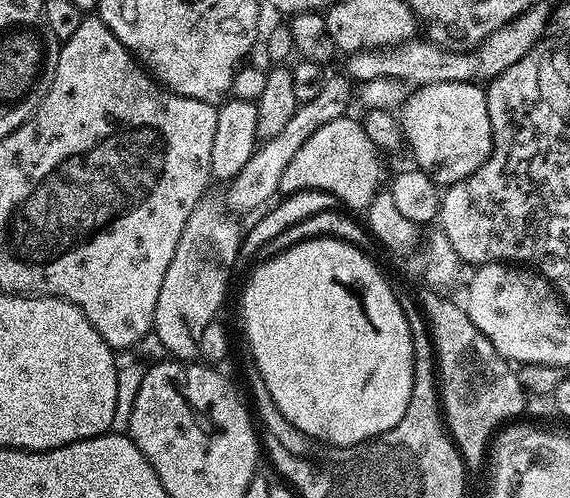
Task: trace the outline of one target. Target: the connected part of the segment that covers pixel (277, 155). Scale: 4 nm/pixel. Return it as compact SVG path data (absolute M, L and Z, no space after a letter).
M341 72L327 78L318 85L315 98L300 103L295 116L291 116L291 121L279 131L279 136L271 136L271 140L261 142L254 149L251 160L247 160L247 164L243 164L243 168L228 183L227 201L232 213L244 216L244 214L251 213L252 210L260 211L266 204L272 203L279 194L279 180L283 178L287 164L291 164L295 152L299 152L299 148L303 148L303 144L307 144L307 139L318 128L323 128L323 124L336 118L346 117L348 110L345 109L348 108L349 101L352 103L355 98L354 83Z

